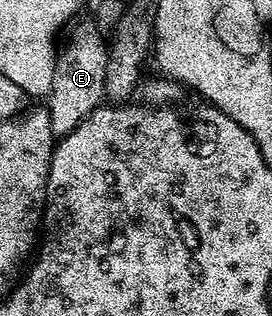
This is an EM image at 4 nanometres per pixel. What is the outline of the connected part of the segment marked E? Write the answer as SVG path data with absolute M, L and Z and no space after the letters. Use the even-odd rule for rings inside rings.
M80 18L66 32L67 44L64 47L62 44L58 52L51 93L45 99L45 110L49 113L51 131L56 137L71 135L83 121L105 103L108 44L105 42L104 32L99 31L94 18L82 19Z

